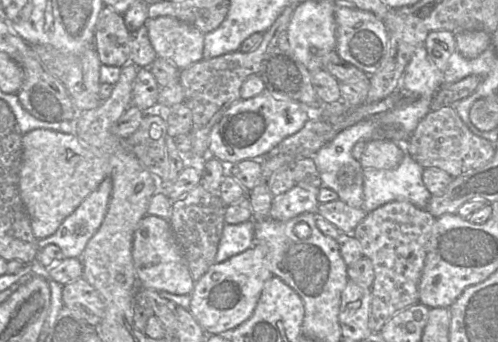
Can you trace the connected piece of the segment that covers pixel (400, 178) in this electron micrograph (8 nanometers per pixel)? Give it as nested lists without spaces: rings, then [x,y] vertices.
[[[402,139],[394,142],[403,152],[403,159],[398,167],[394,169],[366,168],[363,170],[364,201],[361,209],[366,213],[392,201],[409,202],[418,208],[424,209],[432,197],[422,180],[424,168],[409,154],[408,140]]]

